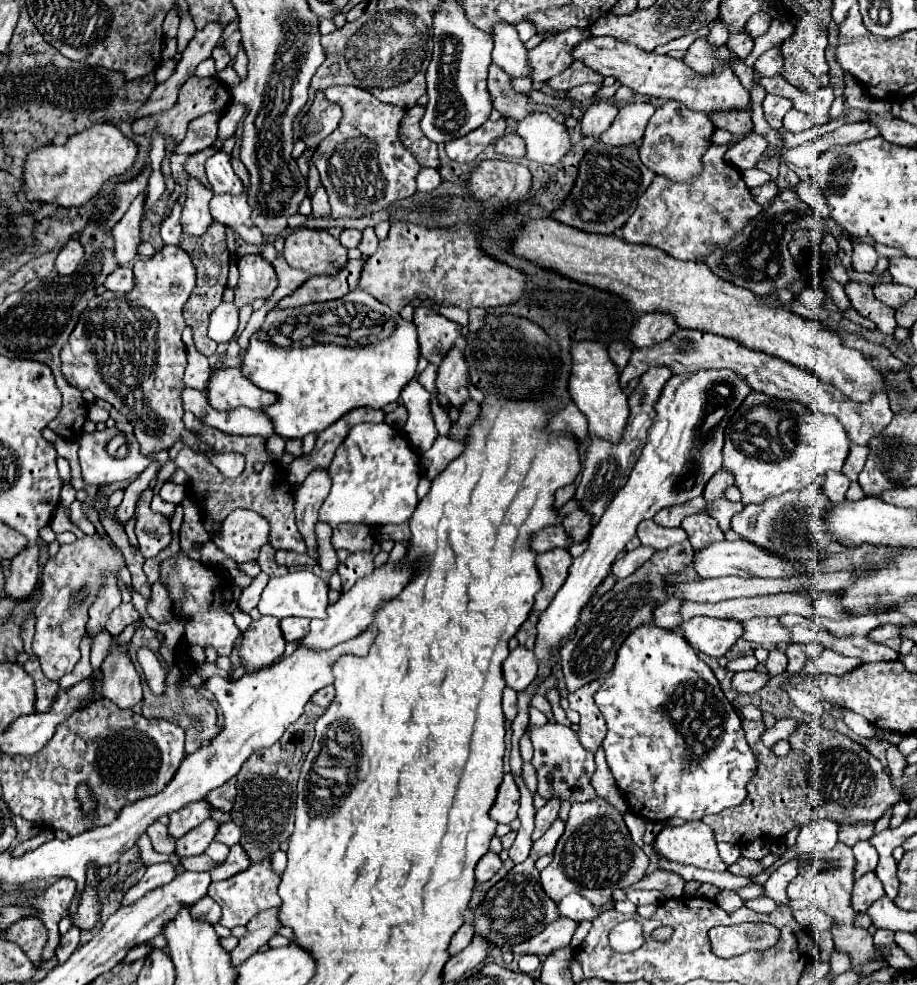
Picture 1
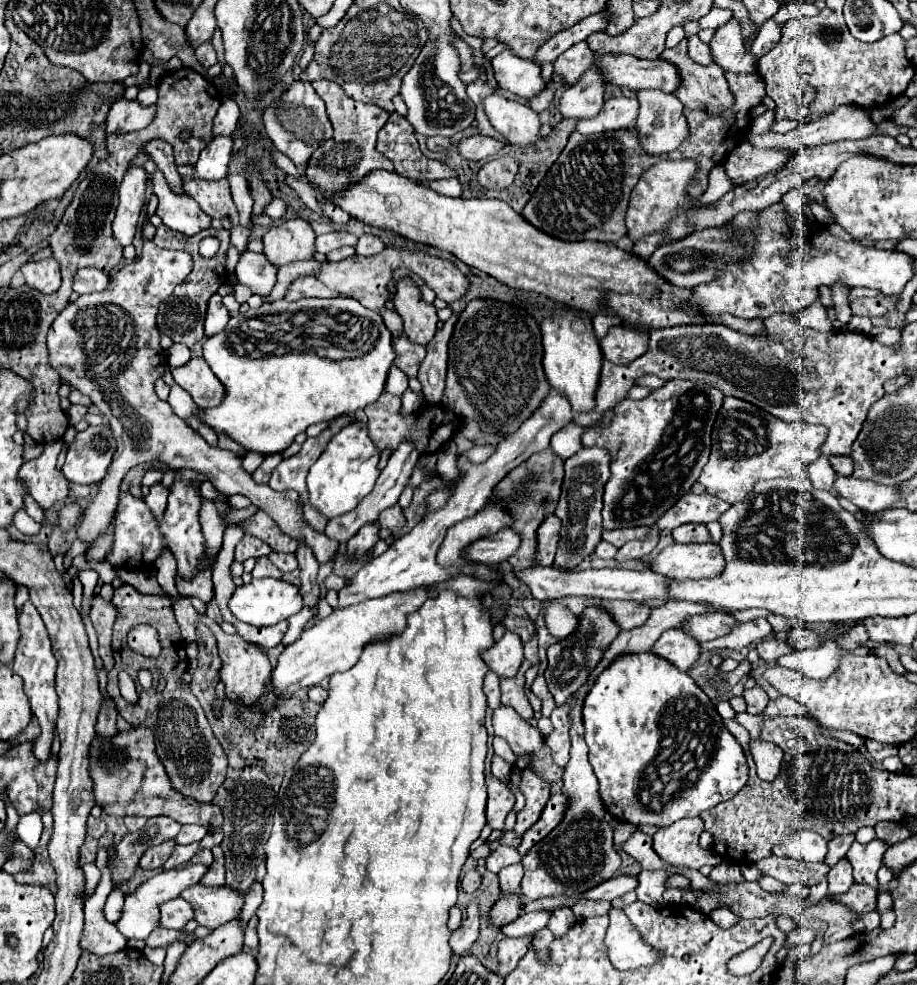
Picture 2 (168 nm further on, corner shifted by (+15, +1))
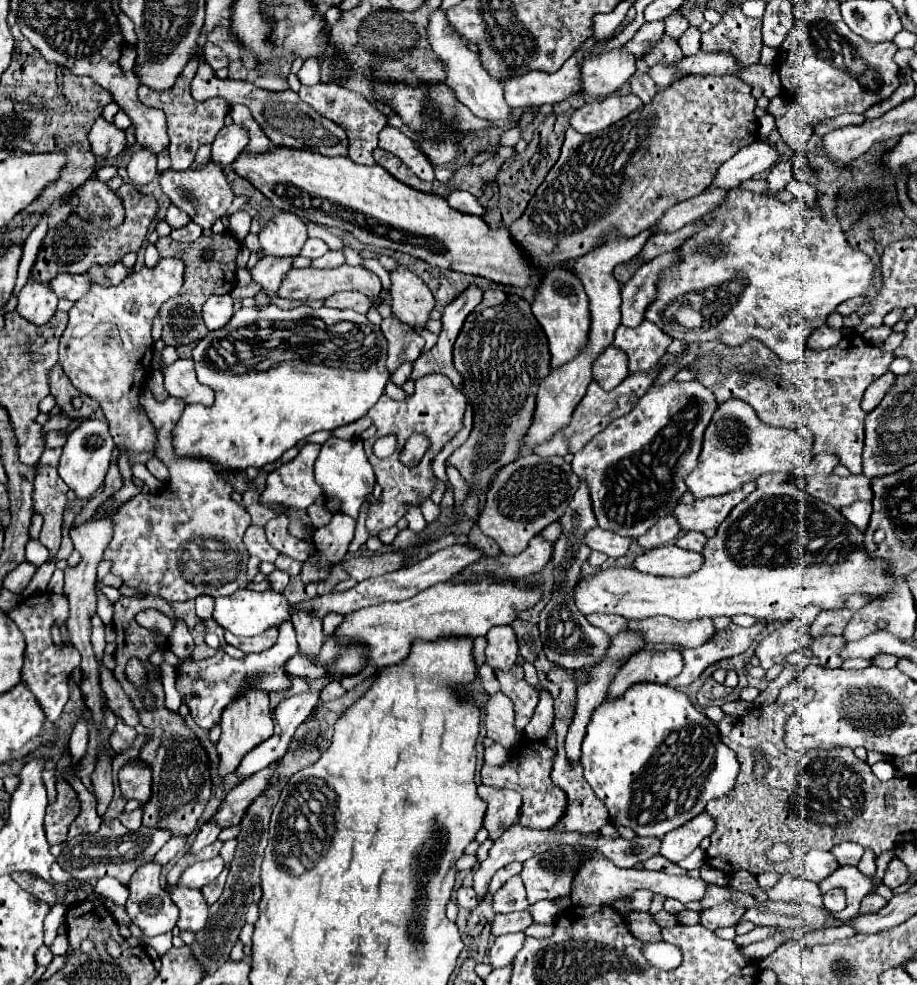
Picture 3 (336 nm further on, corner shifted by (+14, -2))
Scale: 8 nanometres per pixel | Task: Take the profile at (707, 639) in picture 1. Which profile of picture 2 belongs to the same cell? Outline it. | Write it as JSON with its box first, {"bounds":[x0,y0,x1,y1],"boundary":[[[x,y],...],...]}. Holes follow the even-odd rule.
{"bounds":[653,627,701,671],"boundary":[[[675,627],[665,631],[659,641],[653,645],[653,653],[669,659],[681,671],[687,671],[701,655],[701,643],[693,641],[693,637],[683,633],[685,629]]]}

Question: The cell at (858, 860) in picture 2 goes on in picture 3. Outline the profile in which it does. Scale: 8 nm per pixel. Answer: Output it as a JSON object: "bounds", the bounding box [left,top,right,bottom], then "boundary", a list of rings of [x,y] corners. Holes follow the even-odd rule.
{"bounds":[818,866,872,920],"boundary":[[[840,866],[832,876],[818,883],[822,894],[833,888],[842,888],[846,893],[847,906],[844,910],[832,913],[835,919],[854,920],[860,914],[860,900],[872,890],[872,876],[862,874],[856,866]]]}

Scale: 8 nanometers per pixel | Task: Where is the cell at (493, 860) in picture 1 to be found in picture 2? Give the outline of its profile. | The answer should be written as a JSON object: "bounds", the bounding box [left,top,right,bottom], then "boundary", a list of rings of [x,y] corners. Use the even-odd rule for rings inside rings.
{"bounds":[461,869,481,893],"boundary":[[[477,869],[467,871],[465,877],[463,877],[461,887],[463,887],[467,893],[473,893],[475,889],[479,889],[479,885],[481,885],[481,875],[479,875],[479,871],[477,871]]]}

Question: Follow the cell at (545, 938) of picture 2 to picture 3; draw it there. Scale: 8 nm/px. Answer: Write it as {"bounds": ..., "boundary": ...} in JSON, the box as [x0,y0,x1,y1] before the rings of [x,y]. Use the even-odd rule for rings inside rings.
{"bounds":[528,900,560,924],"boundary":[[[542,900],[542,902],[536,902],[536,904],[528,906],[528,912],[532,914],[534,922],[538,922],[538,924],[550,924],[550,922],[556,920],[556,916],[558,916],[560,910],[550,900]]]}

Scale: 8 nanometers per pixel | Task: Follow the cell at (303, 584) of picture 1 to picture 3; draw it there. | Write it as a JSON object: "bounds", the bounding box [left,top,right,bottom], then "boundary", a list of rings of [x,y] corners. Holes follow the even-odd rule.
{"bounds":[212,588,290,636],"boundary":[[[246,588],[246,590],[236,590],[232,596],[216,598],[212,620],[236,636],[258,636],[264,630],[288,620],[288,606],[290,604],[286,602],[284,594],[280,594],[280,592],[272,592],[272,590],[254,592],[254,590]]]}

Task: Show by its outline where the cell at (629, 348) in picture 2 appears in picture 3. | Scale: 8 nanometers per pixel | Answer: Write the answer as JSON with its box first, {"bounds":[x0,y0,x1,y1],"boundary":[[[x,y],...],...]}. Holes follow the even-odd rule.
{"bounds":[592,346,628,390],"boundary":[[[608,346],[592,364],[592,380],[604,390],[616,388],[628,376],[628,358],[622,350]]]}

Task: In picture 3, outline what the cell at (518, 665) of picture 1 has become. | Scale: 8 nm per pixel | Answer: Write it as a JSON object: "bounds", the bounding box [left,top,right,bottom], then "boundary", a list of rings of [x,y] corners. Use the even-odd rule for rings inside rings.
{"bounds":[486,626,518,670],"boundary":[[[498,626],[486,634],[486,664],[494,670],[510,670],[518,658],[518,642],[512,626]]]}

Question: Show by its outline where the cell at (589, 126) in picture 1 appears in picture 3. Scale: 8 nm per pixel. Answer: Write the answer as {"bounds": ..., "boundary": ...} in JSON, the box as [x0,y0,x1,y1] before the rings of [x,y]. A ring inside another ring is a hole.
{"bounds":[582,46,636,96],"boundary":[[[624,46],[604,50],[582,62],[582,92],[608,96],[636,72],[636,58]]]}

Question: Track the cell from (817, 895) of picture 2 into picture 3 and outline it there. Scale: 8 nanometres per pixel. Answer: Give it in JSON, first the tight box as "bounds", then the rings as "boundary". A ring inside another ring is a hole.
{"bounds":[830,842,864,866],"boundary":[[[846,842],[846,844],[834,846],[830,852],[836,856],[836,860],[838,860],[840,864],[856,866],[856,864],[860,862],[862,854],[864,854],[864,848],[862,848],[860,844],[850,844],[850,842]]]}

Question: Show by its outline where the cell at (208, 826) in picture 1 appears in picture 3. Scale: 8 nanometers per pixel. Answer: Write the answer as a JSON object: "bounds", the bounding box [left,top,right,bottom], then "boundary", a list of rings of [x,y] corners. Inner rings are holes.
{"bounds":[126,862,178,936],"boundary":[[[148,862],[134,872],[128,884],[130,896],[126,900],[126,912],[146,936],[170,932],[178,922],[178,908],[158,882],[160,870],[162,866],[156,862]]]}

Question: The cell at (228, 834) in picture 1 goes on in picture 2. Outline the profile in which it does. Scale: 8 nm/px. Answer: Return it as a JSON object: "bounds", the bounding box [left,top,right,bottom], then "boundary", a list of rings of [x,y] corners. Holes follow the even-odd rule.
{"bounds":[175,825,207,845],"boundary":[[[185,825],[179,835],[175,837],[175,841],[179,845],[187,845],[187,843],[195,843],[195,841],[201,841],[203,837],[207,835],[207,829],[201,827],[201,825]]]}

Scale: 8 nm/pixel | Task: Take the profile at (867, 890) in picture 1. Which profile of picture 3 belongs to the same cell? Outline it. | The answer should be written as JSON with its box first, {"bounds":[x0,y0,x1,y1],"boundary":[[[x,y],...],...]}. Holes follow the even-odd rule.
{"bounds":[860,894,888,914],"boundary":[[[868,894],[864,900],[862,900],[862,906],[860,906],[860,914],[874,914],[878,912],[882,906],[886,906],[888,902],[878,896],[878,894]]]}

